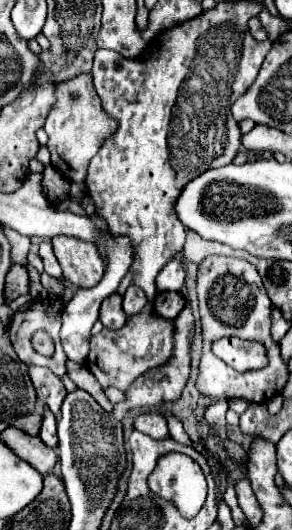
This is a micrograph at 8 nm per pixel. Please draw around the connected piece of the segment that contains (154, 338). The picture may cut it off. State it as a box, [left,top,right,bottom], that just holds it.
[88,306,174,390]

